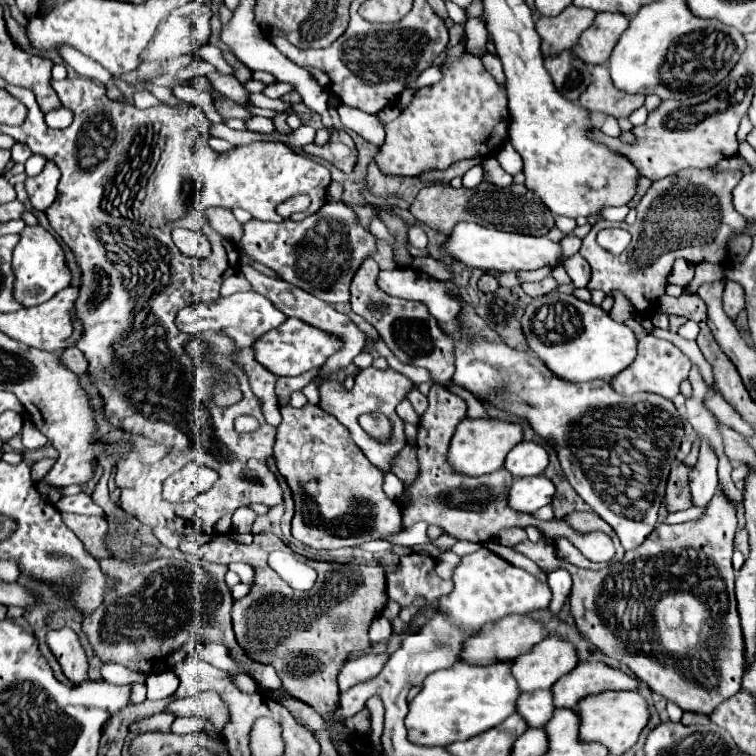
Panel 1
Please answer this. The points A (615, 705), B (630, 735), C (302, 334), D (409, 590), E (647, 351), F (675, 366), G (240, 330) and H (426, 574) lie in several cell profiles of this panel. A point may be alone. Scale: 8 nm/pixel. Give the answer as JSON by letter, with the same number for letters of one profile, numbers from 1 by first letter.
{"A":1,"B":1,"C":2,"D":3,"E":4,"F":4,"G":5,"H":3}

